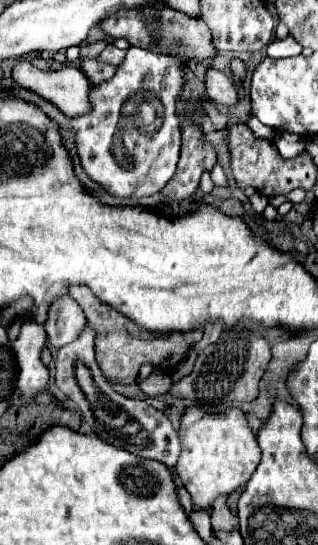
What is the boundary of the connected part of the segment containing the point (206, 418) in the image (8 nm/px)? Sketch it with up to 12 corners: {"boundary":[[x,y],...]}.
{"boundary":[[187,409],[175,473],[197,509],[261,459],[241,409]]}

